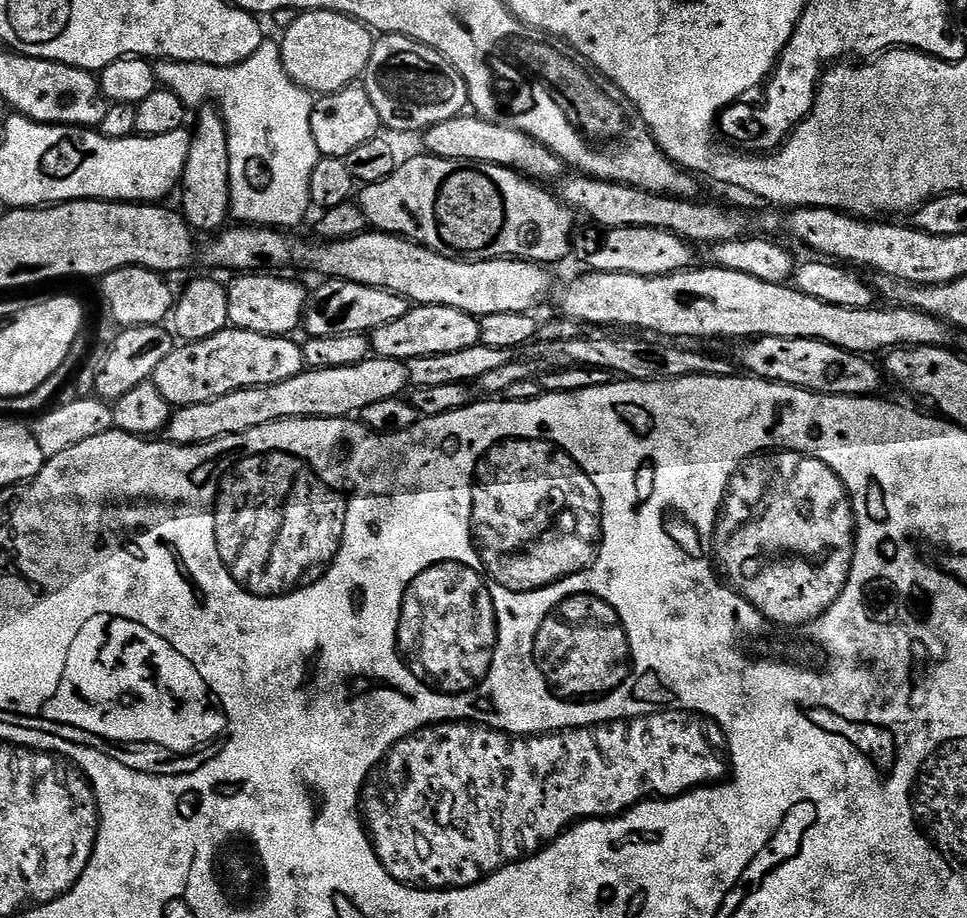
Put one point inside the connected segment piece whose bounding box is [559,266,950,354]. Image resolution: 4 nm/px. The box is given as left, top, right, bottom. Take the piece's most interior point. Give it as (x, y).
(712, 301)

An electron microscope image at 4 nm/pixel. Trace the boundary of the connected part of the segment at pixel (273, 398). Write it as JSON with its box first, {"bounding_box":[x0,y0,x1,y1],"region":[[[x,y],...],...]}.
{"bounding_box":[166,356,409,444],"region":[[[381,356],[366,359],[358,366],[305,370],[277,384],[234,390],[210,402],[175,409],[166,429],[166,440],[169,444],[205,444],[223,436],[242,434],[246,430],[272,424],[276,420],[329,420],[331,416],[352,418],[373,402],[403,397],[404,387],[409,387],[409,384],[407,363]]]}

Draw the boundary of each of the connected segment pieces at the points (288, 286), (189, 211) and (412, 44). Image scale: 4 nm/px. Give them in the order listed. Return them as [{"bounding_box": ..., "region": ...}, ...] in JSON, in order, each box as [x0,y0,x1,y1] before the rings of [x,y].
[{"bounding_box":[228,274,310,337],"region":[[[240,274],[228,288],[230,298],[229,325],[254,334],[287,337],[302,324],[304,309],[310,299],[300,284],[283,280],[280,274]]]},{"bounding_box":[182,107,232,234],"region":[[[215,107],[199,109],[200,117],[192,132],[190,154],[186,158],[182,193],[182,215],[197,233],[216,234],[229,223],[232,199],[230,198],[230,154],[228,153],[228,128]]]},{"bounding_box":[362,34,469,134],"region":[[[384,34],[373,43],[362,83],[387,131],[389,128],[392,132],[423,134],[469,107],[468,87],[462,74],[442,54],[408,36]]]}]

